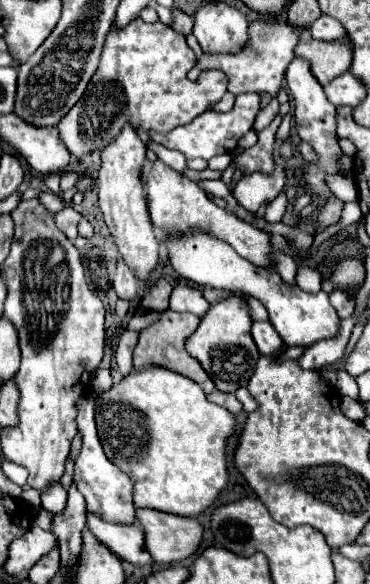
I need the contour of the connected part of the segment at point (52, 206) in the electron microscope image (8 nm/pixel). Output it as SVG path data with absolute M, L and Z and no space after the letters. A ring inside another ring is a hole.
M41 190L37 198L39 198L39 202L41 202L49 212L59 212L59 210L65 208L63 202L59 200L59 196L55 196L55 194L49 192L49 190Z

